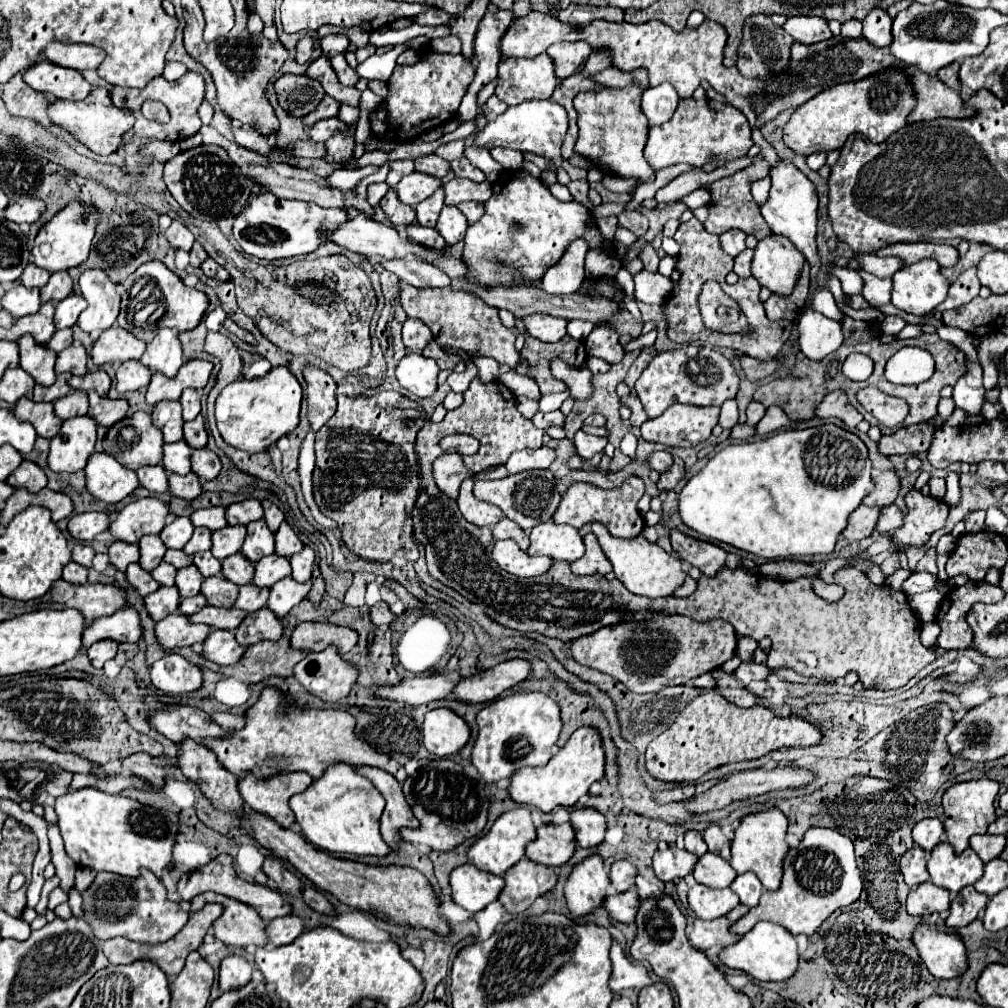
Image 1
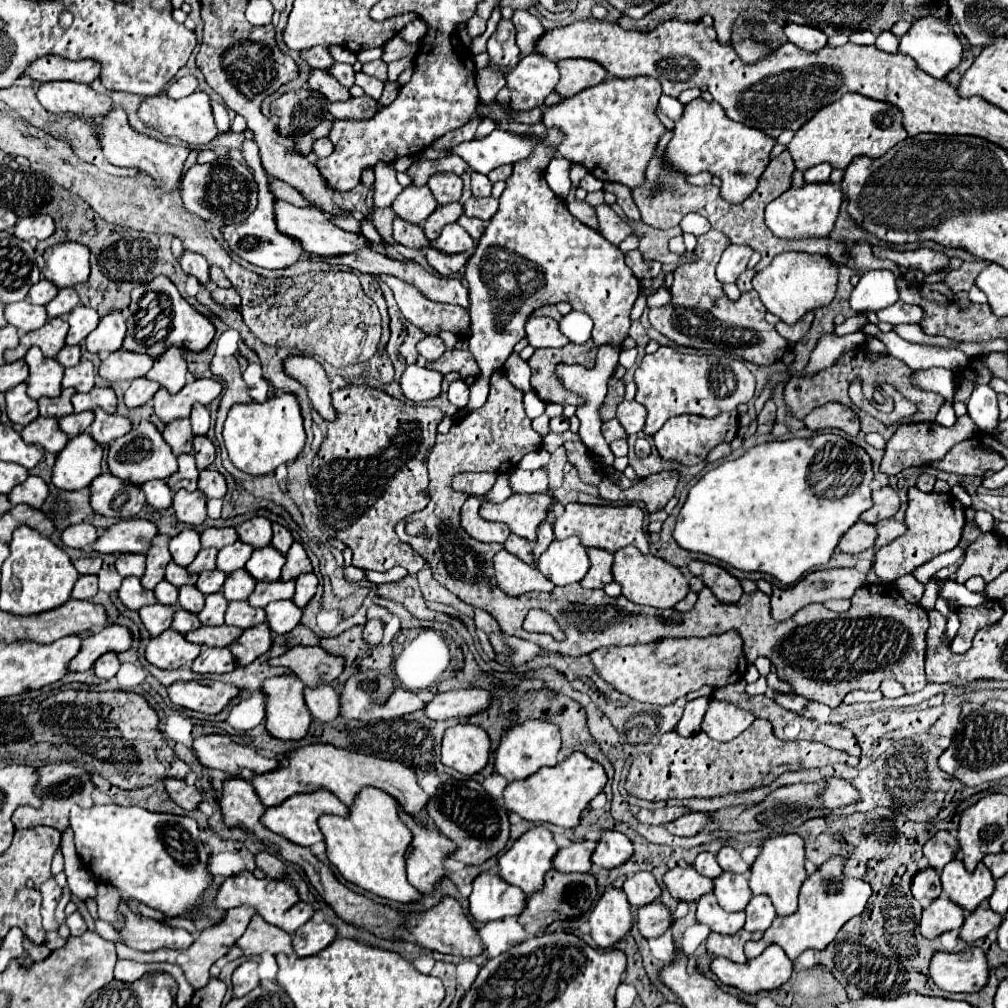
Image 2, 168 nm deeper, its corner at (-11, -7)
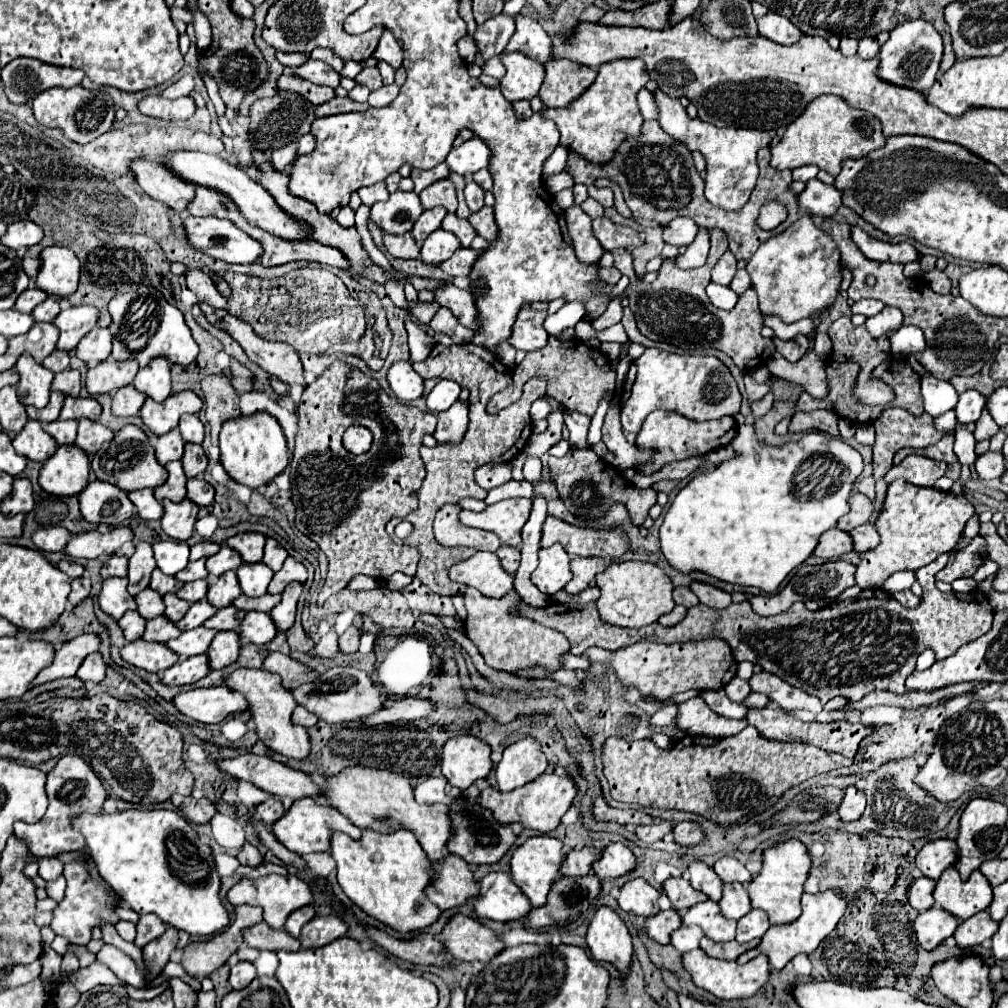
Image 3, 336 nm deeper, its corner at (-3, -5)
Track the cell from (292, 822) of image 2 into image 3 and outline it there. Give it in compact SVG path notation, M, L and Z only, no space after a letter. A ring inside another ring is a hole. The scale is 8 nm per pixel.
M301 798L299 802L293 802L291 808L277 822L273 822L271 830L279 838L281 844L285 844L289 850L293 850L297 854L329 850L329 838L331 838L333 830L345 832L351 838L359 838L361 836L361 830L355 824L351 824L343 814L339 814L331 806L319 806L313 798Z

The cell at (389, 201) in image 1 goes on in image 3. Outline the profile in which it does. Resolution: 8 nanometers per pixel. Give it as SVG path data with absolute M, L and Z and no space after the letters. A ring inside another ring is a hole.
M411 232L407 234L385 234L383 244L387 246L389 254L395 258L419 258L419 246L415 244L415 238Z

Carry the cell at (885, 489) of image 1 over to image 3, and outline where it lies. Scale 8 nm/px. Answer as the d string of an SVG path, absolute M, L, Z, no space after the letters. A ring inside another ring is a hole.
M857 492L857 494L851 496L851 512L845 514L837 522L837 528L845 530L845 532L851 532L855 526L869 522L871 514L873 514L873 500L869 500L865 494Z

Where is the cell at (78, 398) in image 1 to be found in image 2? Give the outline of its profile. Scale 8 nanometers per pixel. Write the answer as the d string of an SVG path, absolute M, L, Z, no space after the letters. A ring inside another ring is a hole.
M81 412L81 414L71 414L59 420L59 428L69 436L75 438L79 434L83 434L93 422L93 412Z

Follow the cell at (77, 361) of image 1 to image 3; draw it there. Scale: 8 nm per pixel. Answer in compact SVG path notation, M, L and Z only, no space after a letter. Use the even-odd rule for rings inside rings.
M67 368L59 374L55 374L51 390L57 390L65 396L79 396L79 392L81 392L81 374L79 374L79 370Z

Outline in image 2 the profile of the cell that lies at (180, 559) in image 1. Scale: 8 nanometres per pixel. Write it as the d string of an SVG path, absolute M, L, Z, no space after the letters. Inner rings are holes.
M169 562L169 564L167 564L167 570L165 570L165 580L171 582L173 586L181 588L181 586L185 586L185 584L195 584L197 576L191 576L185 568L179 568L175 562Z

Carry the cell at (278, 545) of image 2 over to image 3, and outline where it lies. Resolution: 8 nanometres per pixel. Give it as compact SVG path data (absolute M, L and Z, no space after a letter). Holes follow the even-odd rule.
M267 538L267 544L265 544L265 556L263 556L263 562L271 568L271 570L281 570L285 558L287 558L287 550L275 540L275 538Z

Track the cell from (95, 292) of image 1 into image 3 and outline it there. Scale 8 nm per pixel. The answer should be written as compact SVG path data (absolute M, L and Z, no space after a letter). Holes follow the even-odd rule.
M95 326L95 330L91 330L89 334L85 334L81 338L81 342L77 344L77 358L81 358L87 364L97 364L105 358L109 358L111 354L111 340L113 340L113 332L111 328L101 328Z

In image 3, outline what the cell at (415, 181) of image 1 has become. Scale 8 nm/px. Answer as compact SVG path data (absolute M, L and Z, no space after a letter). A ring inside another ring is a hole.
M393 192L389 200L371 206L371 220L389 234L403 234L413 228L423 206L415 192Z

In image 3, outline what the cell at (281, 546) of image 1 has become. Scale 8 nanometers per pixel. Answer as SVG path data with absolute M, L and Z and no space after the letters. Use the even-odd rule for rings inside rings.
M289 556L289 558L285 560L283 568L281 568L279 572L275 572L275 576L273 576L267 592L279 594L279 592L283 592L283 588L285 588L289 582L293 582L293 580L305 582L305 580L307 580L307 568L305 568L301 562L297 562L293 556Z

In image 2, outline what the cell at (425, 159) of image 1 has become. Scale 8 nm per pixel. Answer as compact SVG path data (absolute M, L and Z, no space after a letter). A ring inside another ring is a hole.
M439 172L439 174L431 176L427 186L431 188L439 206L445 206L449 202L459 202L461 192L463 192L461 176L451 174L451 172Z

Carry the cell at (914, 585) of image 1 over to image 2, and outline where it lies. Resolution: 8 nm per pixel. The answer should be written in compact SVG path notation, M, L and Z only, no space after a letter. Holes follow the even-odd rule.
M947 580L943 584L943 590L941 590L939 596L945 598L945 600L955 600L959 606L981 606L987 600L991 600L987 596L987 592L975 594L975 592L969 592L963 584L957 584L957 582L951 582L951 580Z

